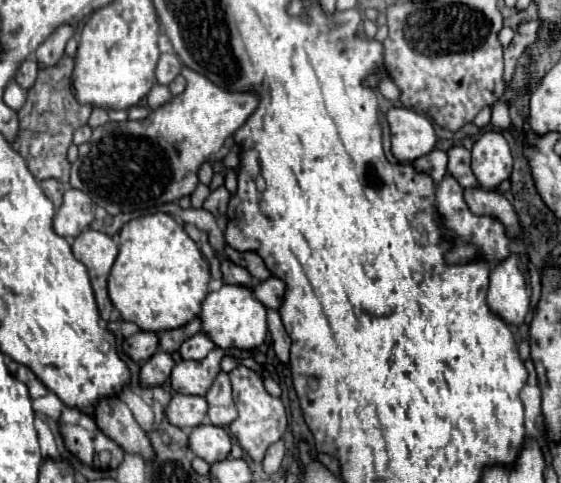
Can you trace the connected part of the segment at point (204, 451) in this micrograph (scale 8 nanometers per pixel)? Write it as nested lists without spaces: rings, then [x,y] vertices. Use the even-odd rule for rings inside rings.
[[[199,425],[189,435],[189,447],[207,463],[223,461],[231,453],[231,435],[223,427]]]

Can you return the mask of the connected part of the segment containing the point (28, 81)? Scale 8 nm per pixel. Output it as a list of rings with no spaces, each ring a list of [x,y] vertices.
[[[27,59],[27,61],[21,63],[21,67],[19,67],[17,75],[15,75],[15,81],[17,81],[23,89],[31,89],[33,83],[35,83],[35,79],[37,79],[37,71],[39,71],[37,63],[35,63],[33,59]]]

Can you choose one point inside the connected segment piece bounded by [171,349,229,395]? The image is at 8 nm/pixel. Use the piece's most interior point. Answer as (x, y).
(189, 377)

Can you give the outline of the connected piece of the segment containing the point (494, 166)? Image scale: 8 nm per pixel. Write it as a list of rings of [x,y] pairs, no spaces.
[[[487,131],[471,149],[471,169],[483,191],[495,191],[499,183],[509,179],[513,159],[505,137],[497,131]]]

